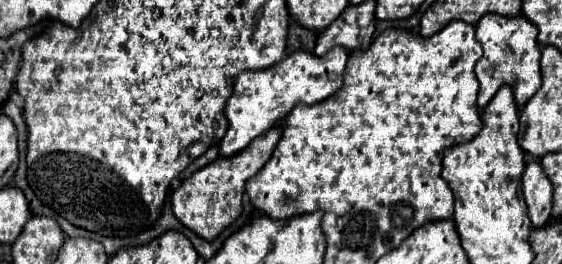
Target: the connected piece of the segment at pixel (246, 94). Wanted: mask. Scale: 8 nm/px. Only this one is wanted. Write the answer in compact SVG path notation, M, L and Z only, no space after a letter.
M332 48L326 52L326 56L314 56L306 50L296 50L282 58L278 64L264 68L264 70L246 70L238 74L234 84L234 94L230 96L226 104L226 116L228 116L228 132L220 142L220 154L230 156L238 150L244 150L256 136L272 128L276 122L286 118L286 114L296 104L318 104L326 100L330 94L334 94L342 82L348 62L348 50L346 48Z

